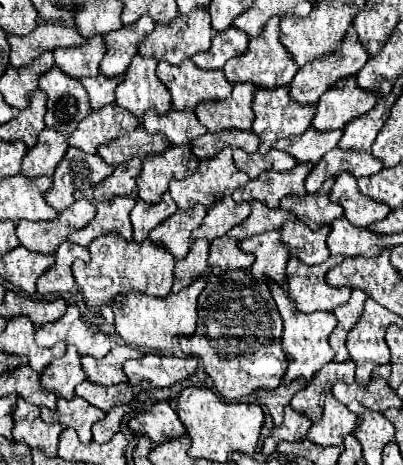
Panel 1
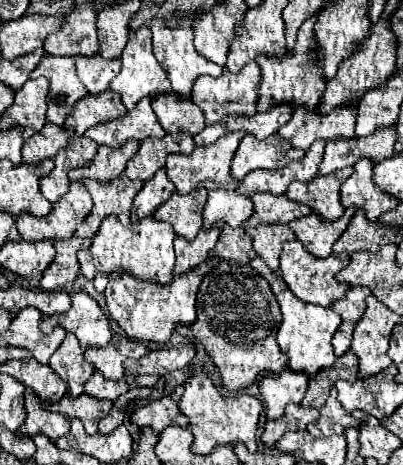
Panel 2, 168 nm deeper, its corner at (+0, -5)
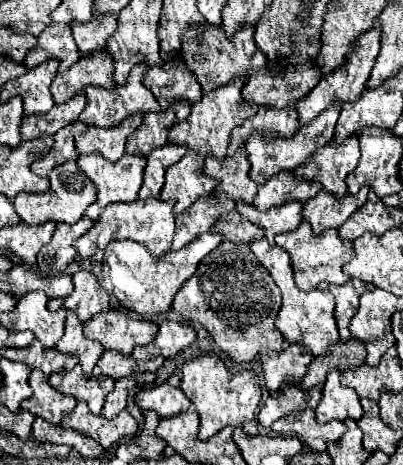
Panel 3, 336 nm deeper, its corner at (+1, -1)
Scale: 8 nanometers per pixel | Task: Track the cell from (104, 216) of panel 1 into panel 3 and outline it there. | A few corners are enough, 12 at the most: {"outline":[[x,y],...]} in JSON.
{"outline":[[125,154],[109,162],[79,156],[97,200],[85,218],[97,220],[113,202],[133,202],[143,182],[145,158]]}

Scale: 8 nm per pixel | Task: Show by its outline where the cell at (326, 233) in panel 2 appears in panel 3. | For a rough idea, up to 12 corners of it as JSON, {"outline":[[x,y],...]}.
{"outline":[[369,188],[337,200],[321,190],[303,204],[301,216],[313,234],[337,230],[361,204]]}

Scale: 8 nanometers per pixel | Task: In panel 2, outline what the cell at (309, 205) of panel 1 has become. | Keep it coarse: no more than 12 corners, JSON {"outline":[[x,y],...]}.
{"outline":[[344,168],[312,182],[292,182],[286,196],[324,218],[340,218]]}

